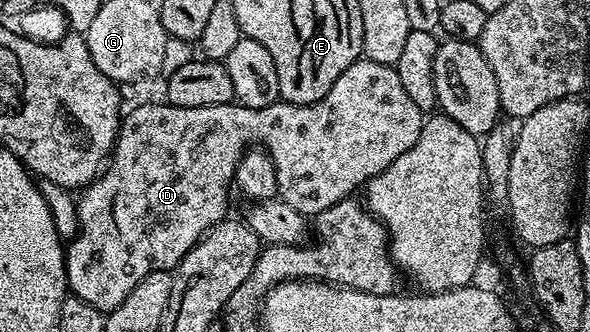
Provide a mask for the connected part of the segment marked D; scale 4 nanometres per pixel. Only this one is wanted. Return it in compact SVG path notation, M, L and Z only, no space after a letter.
M364 58L356 60L339 82L331 86L329 93L314 104L278 102L266 108L244 108L236 102L198 108L180 108L168 102L141 104L122 119L113 155L101 175L77 200L79 231L68 241L65 250L68 291L107 314L123 303L147 274L176 269L201 237L226 219L229 184L231 188L237 163L254 146L264 148L275 162L277 196L295 206L306 218L315 218L341 200L350 199L357 187L368 185L399 154L411 150L419 138L422 123L423 114L411 102L407 90L403 90L396 67Z

